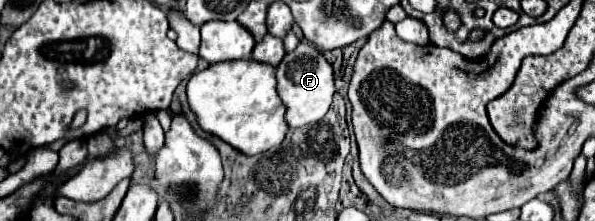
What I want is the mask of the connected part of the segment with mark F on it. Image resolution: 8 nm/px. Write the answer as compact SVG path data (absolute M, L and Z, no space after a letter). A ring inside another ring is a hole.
M305 39L295 47L295 51L287 53L283 61L277 65L277 93L287 107L285 119L289 127L303 127L315 123L325 117L331 107L335 95L335 75L333 67L327 63L323 53L315 47L305 43Z

